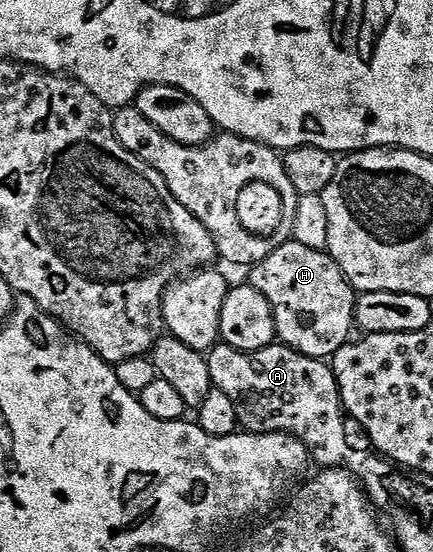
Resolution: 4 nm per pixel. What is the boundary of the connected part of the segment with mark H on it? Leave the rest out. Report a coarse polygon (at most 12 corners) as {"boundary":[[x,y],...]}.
{"boundary":[[294,238],[257,264],[282,345],[330,359],[358,293],[328,252]]}

